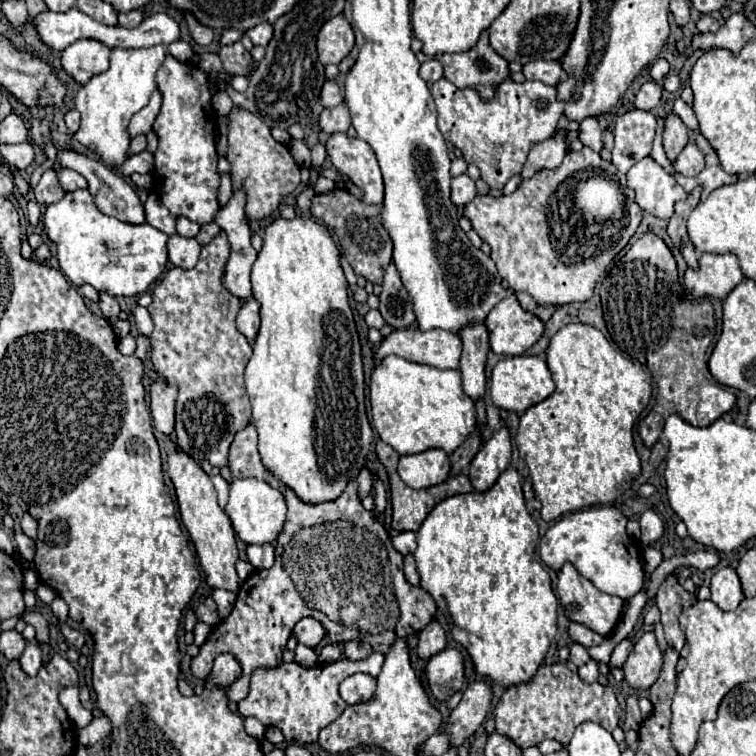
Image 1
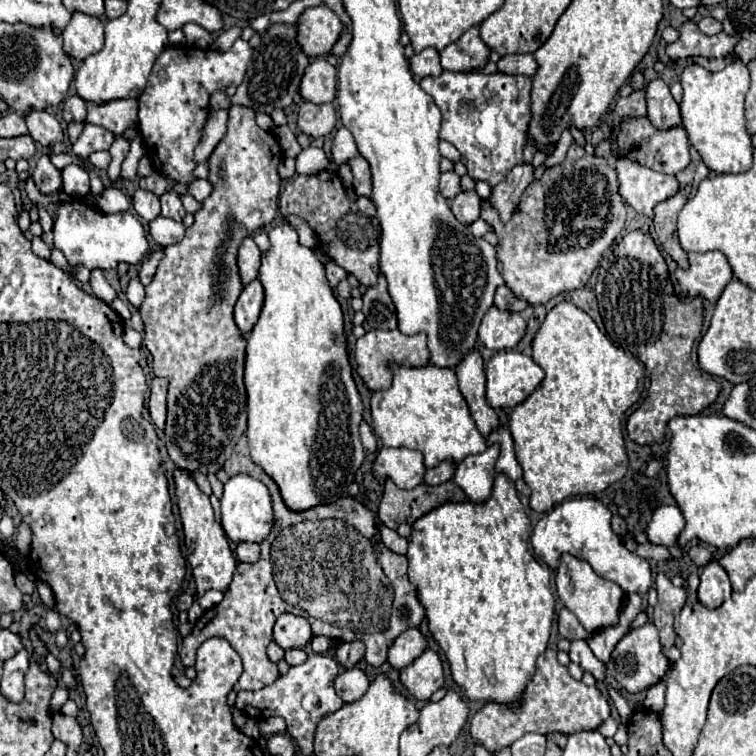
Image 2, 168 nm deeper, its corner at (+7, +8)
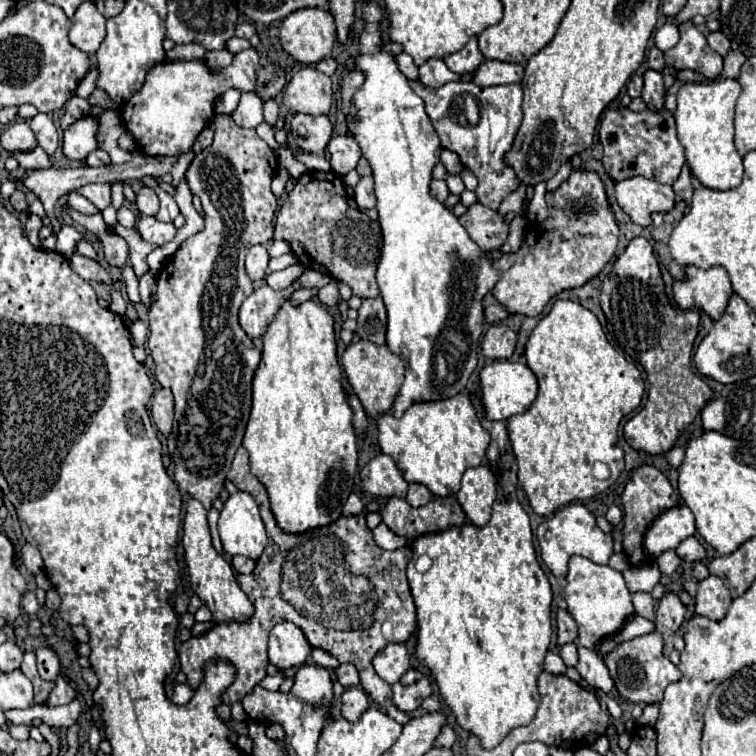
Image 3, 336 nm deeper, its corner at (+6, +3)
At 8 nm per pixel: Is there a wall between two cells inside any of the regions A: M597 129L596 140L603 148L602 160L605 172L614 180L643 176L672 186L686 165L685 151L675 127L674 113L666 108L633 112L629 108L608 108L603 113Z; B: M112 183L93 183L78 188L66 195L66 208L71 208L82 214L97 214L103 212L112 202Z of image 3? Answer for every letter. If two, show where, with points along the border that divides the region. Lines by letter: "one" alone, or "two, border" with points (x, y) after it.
A: one
B: two, border (75, 191), (84, 195), (100, 211)

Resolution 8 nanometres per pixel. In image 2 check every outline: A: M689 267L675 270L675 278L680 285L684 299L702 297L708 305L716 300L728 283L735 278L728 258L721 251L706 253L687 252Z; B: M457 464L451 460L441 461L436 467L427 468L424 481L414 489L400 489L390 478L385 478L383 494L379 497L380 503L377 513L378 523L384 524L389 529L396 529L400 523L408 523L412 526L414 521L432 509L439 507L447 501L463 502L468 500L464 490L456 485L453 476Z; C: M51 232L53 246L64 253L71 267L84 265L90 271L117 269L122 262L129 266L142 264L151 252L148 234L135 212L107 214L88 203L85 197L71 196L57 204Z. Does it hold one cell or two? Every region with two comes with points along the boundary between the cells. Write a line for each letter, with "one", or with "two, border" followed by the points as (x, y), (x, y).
A: one
B: two, border (452, 480), (445, 480), (439, 484), (423, 482)
C: one

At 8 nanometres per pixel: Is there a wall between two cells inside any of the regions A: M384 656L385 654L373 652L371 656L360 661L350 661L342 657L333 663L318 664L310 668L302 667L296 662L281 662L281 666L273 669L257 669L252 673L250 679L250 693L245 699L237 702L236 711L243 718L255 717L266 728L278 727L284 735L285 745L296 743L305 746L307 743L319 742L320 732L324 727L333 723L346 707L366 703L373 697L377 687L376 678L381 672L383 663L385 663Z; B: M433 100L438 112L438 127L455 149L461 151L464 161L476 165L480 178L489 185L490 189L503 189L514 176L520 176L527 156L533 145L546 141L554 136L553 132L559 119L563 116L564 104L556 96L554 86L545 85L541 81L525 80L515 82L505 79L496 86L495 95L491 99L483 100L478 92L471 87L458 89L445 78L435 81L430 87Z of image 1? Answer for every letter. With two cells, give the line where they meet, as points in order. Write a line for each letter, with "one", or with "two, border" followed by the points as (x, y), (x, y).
A: two, border (375, 679), (365, 672), (357, 672), (347, 676), (338, 685), (338, 695), (348, 705)
B: one

